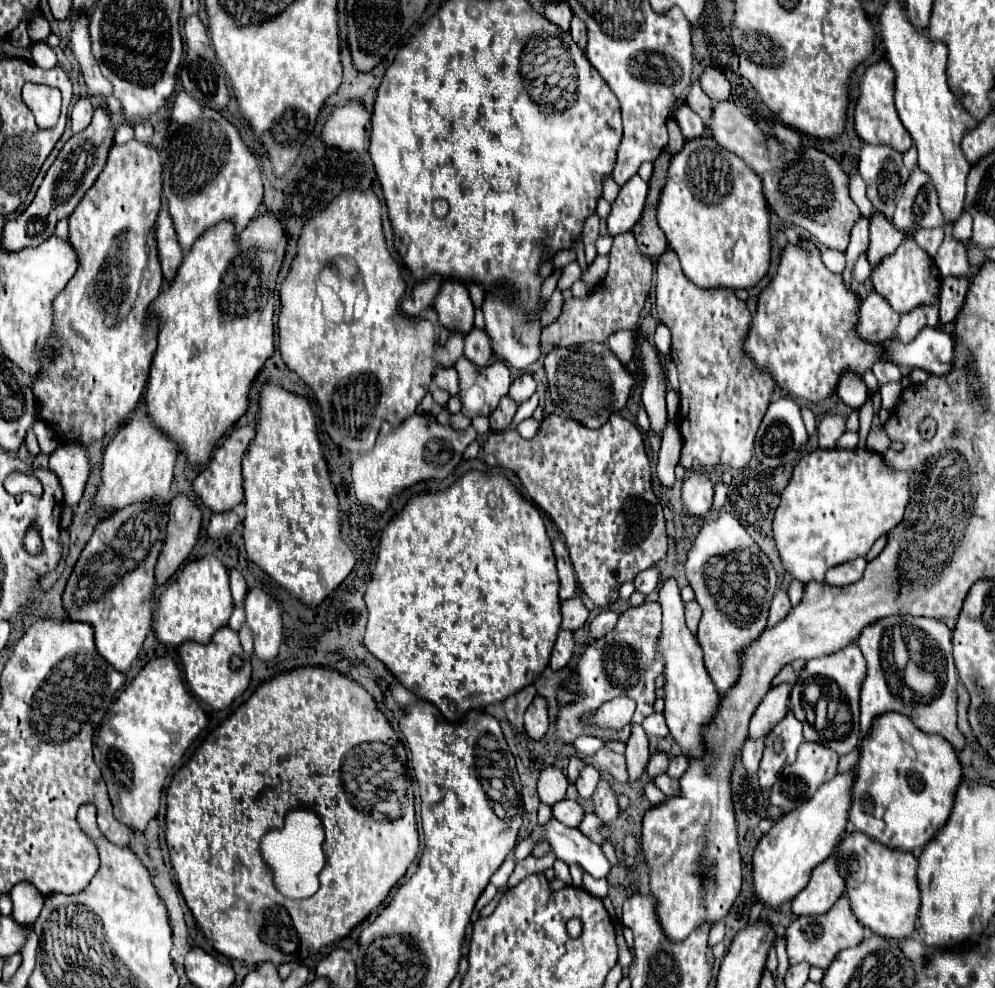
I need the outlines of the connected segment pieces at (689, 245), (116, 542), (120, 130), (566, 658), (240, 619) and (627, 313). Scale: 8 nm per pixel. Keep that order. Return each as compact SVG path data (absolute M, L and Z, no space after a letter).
M694 138L672 156L666 184L658 200L658 226L664 232L670 248L678 254L686 278L708 288L752 288L770 264L770 224L768 208L762 194L762 182L742 158L720 148L712 138Z
M138 504L124 508L118 516L98 522L90 542L82 550L66 590L62 594L66 618L72 622L86 622L94 630L98 654L118 672L126 672L138 656L152 624L152 598L154 598L154 564L166 538L166 504Z
M120 124L118 128L116 128L116 134L114 134L114 144L126 144L126 142L130 142L134 138L134 128L130 126L130 124Z
M562 628L556 638L556 644L552 648L552 654L550 654L550 668L560 670L560 668L568 666L572 654L574 654L574 632Z
M235 606L228 621L228 626L235 631L239 631L244 622L245 614L243 606Z
M632 232L614 238L610 252L610 270L604 282L596 284L588 298L570 298L562 304L560 316L542 330L540 344L544 348L570 348L586 342L606 342L618 330L632 330L640 320L652 278L650 258L638 252Z

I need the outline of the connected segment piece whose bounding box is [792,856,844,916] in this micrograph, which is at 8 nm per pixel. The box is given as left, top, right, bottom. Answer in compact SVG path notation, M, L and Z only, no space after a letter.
M834 856L826 858L812 870L808 886L792 902L794 916L826 914L844 892L844 880L838 876Z

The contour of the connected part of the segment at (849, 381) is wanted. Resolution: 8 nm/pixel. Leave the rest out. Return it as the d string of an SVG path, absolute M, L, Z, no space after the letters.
M844 374L840 384L838 384L838 396L842 398L842 402L852 408L852 410L862 410L862 406L868 400L868 388L864 384L862 378L854 376L854 374Z

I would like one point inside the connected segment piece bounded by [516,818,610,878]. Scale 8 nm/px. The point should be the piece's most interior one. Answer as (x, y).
(571, 846)

